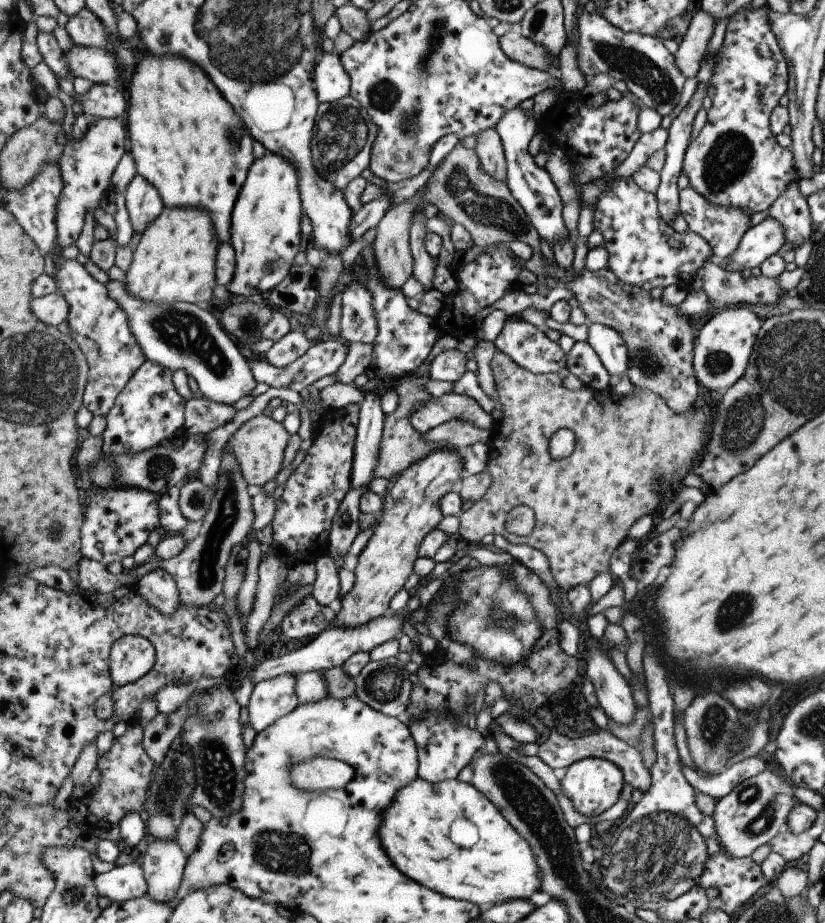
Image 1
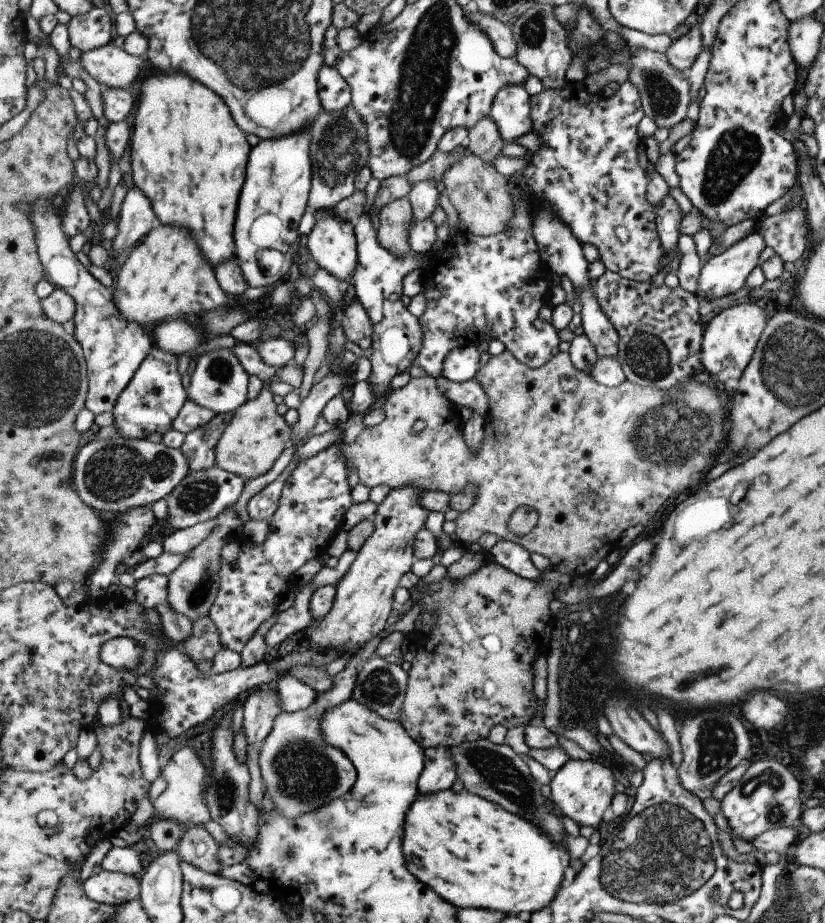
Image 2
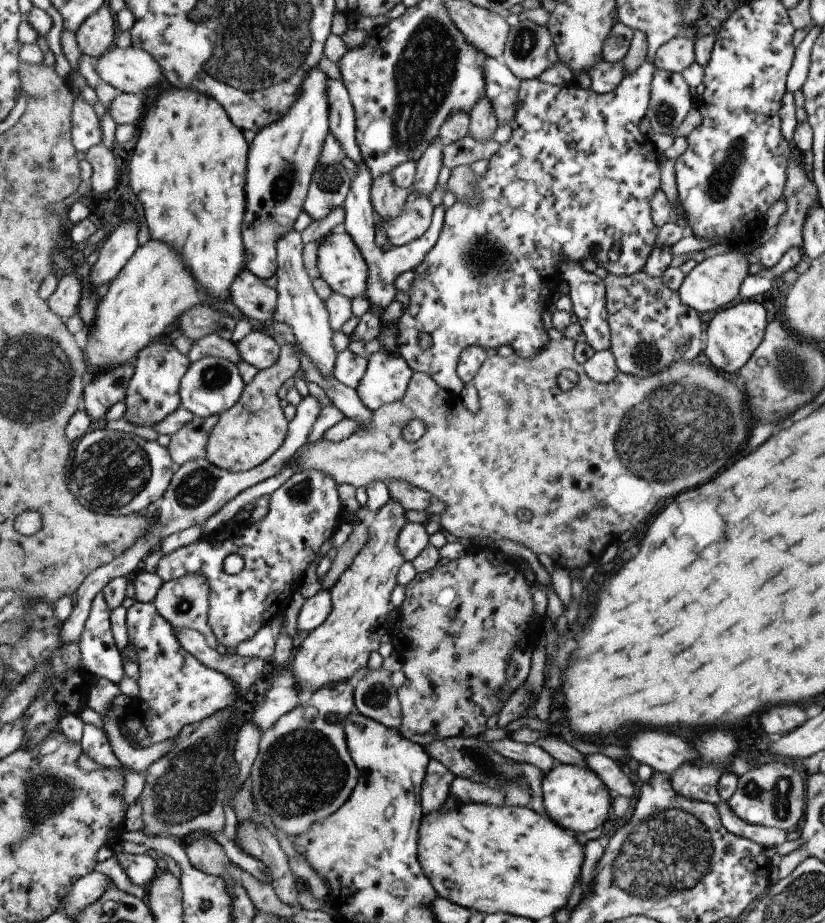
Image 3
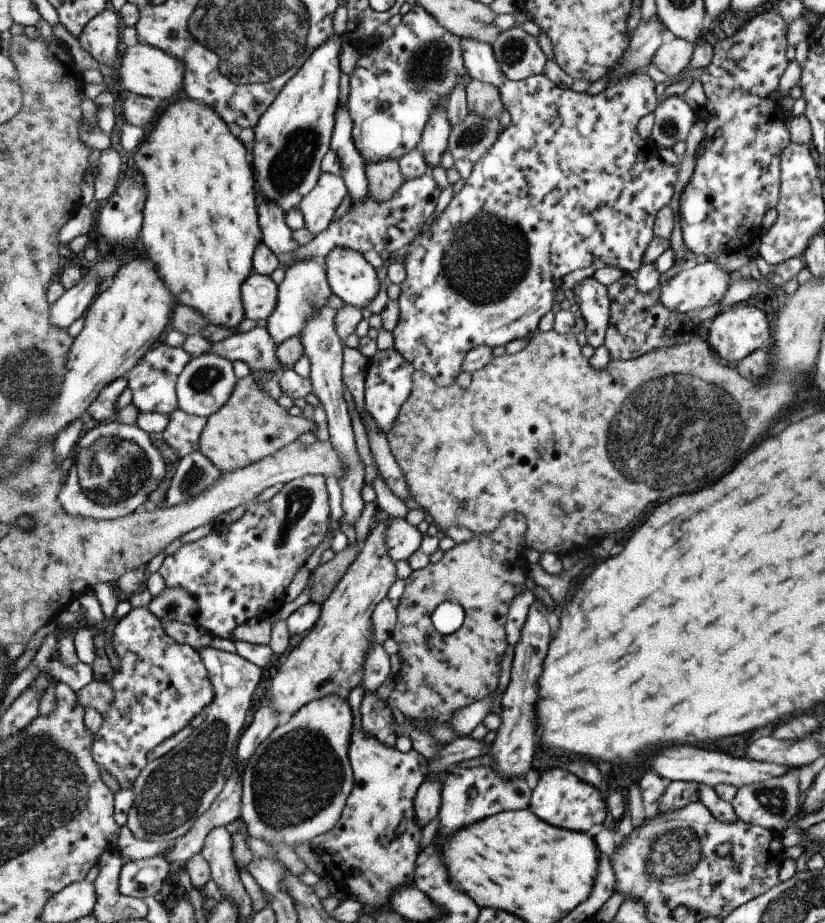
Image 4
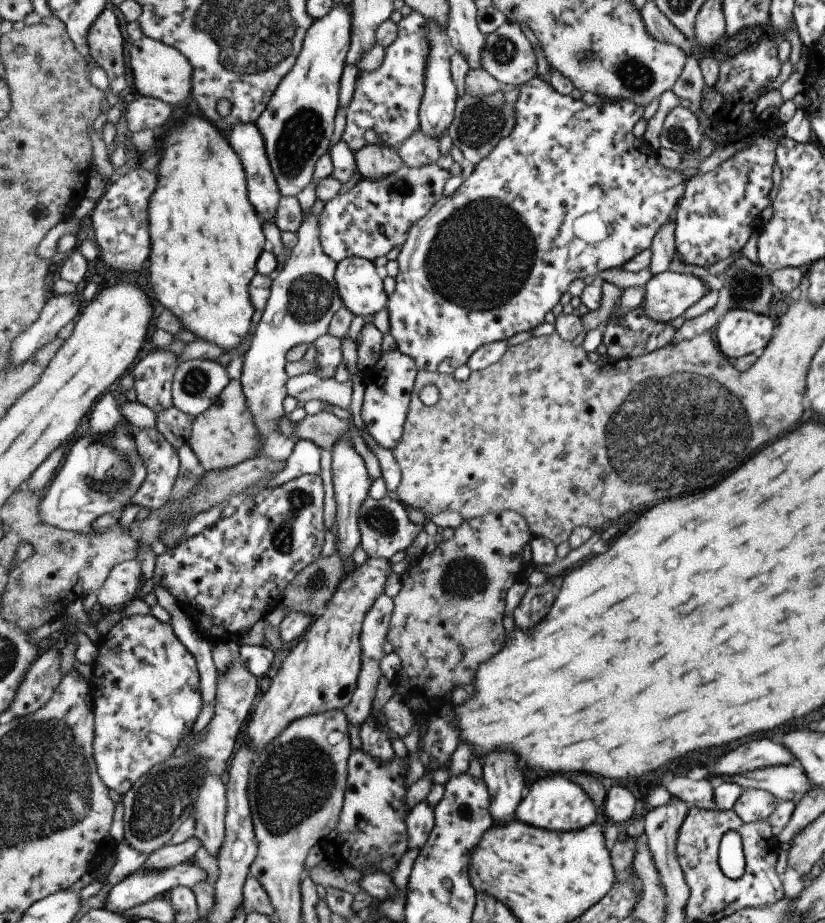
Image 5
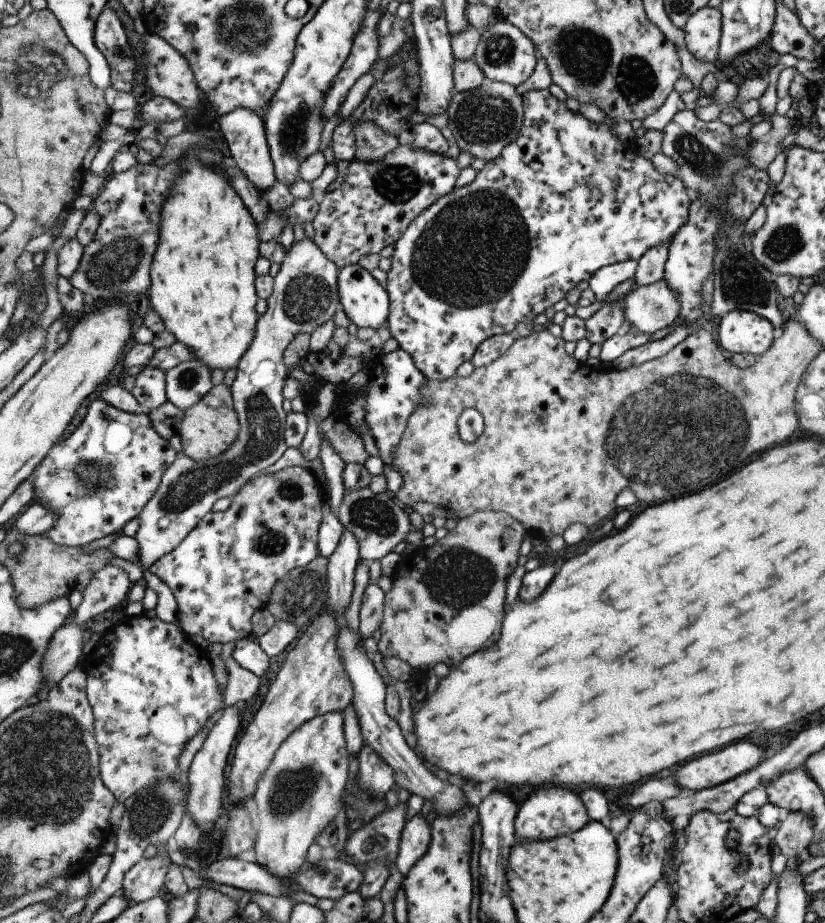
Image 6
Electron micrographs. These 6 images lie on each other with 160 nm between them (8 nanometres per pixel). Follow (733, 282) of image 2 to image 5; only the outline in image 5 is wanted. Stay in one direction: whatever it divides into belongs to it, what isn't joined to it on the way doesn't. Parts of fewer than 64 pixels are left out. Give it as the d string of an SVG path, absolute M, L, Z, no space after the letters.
M670 271L653 275L644 287L641 304L644 313L656 321L666 323L681 316L708 291L697 276Z

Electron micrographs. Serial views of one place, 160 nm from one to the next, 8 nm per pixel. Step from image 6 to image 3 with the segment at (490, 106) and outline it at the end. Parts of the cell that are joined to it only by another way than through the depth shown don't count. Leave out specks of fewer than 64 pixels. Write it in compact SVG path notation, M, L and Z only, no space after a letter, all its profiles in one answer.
M465 136L459 142L447 145L443 149L444 166L453 170L462 165L473 164L478 160L490 160L499 150L502 144L490 140L475 140L473 136Z

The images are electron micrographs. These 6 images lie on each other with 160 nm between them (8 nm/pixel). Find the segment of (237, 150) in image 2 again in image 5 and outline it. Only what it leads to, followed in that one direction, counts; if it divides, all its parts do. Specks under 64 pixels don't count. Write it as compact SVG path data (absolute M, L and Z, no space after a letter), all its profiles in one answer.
M190 115L183 124L179 124L168 132L168 135L160 141L158 151L162 153L157 164L157 174L159 177L158 187L154 195L150 197L150 235L152 238L151 254L147 262L147 272L151 274L154 294L156 300L165 308L172 310L184 324L184 330L190 330L196 334L196 337L209 342L220 344L225 350L238 348L240 342L245 340L253 326L253 314L256 308L251 302L250 284L258 272L258 260L264 253L265 232L263 232L263 218L258 213L258 209L251 202L249 184L247 180L246 168L238 152L235 152L234 146L230 140L225 138L218 125L213 125L212 121L205 115Z

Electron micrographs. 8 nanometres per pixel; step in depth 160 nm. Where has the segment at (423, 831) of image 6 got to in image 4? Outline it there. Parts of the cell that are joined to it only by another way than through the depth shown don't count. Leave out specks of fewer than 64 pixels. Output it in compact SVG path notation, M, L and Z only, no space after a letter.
M429 777L428 780L419 787L418 795L415 799L415 808L419 824L427 826L431 820L440 816L442 807L443 783L437 777Z

